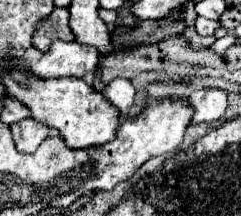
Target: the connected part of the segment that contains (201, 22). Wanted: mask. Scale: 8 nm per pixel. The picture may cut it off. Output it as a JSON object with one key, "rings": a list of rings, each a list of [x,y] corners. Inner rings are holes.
{"rings":[[[205,17],[195,19],[195,31],[199,35],[214,35],[215,29],[219,27],[219,21],[209,21]]]}

